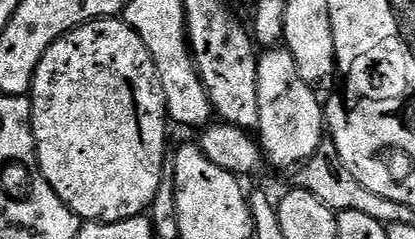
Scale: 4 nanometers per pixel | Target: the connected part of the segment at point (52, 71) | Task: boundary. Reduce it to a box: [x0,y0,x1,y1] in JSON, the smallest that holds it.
[33,19,165,223]

